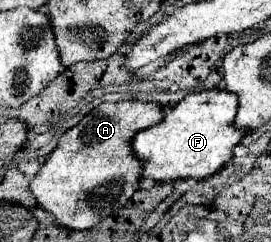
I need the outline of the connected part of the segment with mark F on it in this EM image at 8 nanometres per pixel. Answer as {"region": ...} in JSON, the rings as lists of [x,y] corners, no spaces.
{"region":[[[206,89],[200,93],[190,93],[166,111],[164,119],[140,131],[132,139],[136,157],[142,161],[142,179],[154,181],[176,181],[176,179],[204,179],[216,173],[230,157],[232,147],[244,137],[244,129],[234,127],[234,115],[238,107],[238,97],[222,89]]]}

